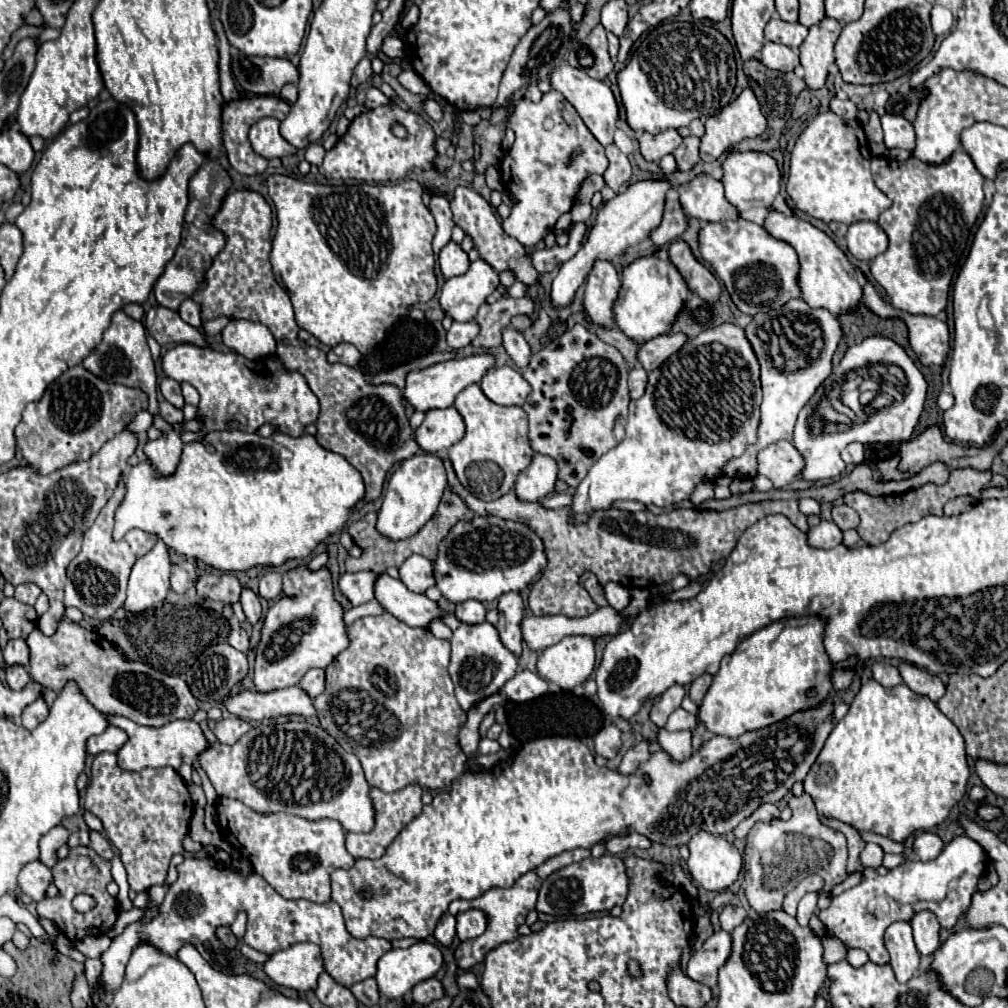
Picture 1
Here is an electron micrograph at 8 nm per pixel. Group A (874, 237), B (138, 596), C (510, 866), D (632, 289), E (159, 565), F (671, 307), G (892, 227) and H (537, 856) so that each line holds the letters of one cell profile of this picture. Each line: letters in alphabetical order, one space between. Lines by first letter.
A
B E
C H
D F
G

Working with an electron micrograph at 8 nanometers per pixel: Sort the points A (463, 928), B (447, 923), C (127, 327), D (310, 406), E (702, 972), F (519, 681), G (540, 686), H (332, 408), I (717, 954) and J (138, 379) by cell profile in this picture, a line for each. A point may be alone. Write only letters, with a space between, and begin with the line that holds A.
A
B
C J
D
E I
F G
H

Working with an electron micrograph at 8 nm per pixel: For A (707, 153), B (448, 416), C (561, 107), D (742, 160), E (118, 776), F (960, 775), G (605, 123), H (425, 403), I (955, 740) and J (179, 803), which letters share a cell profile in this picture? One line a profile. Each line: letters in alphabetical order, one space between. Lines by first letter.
A
B
C
D
E J
F I
G
H

